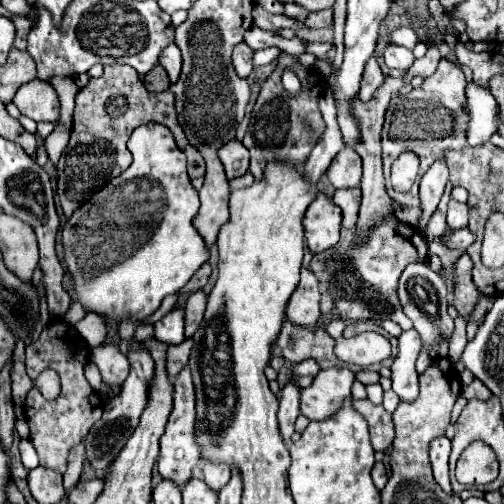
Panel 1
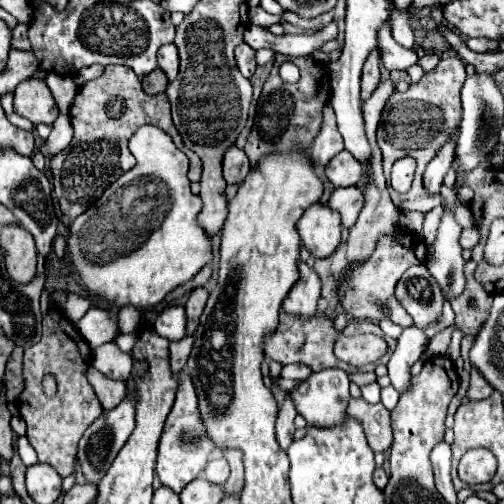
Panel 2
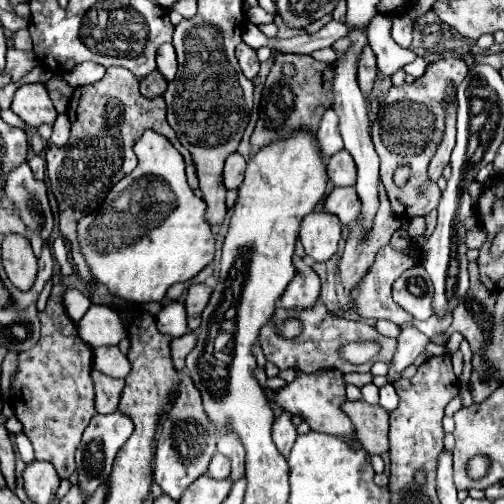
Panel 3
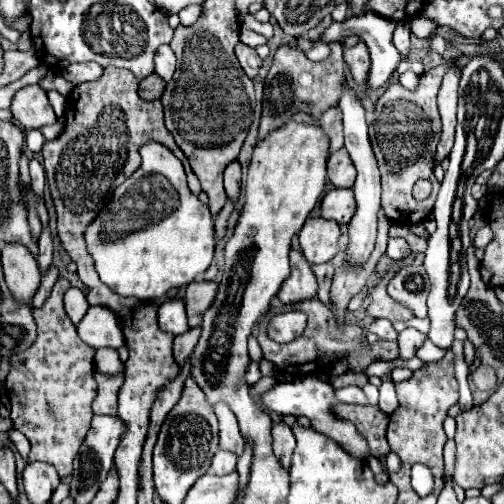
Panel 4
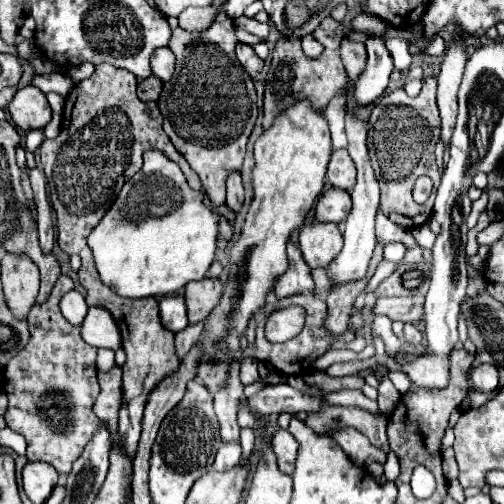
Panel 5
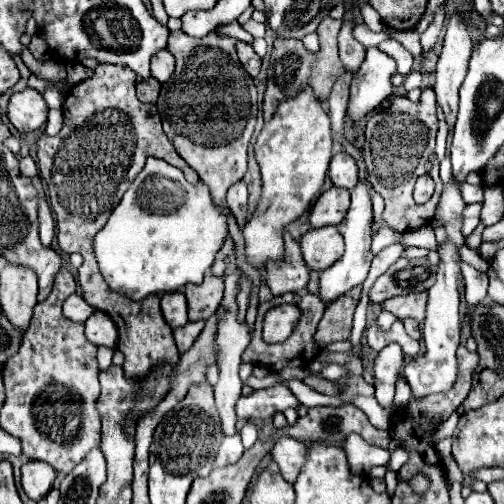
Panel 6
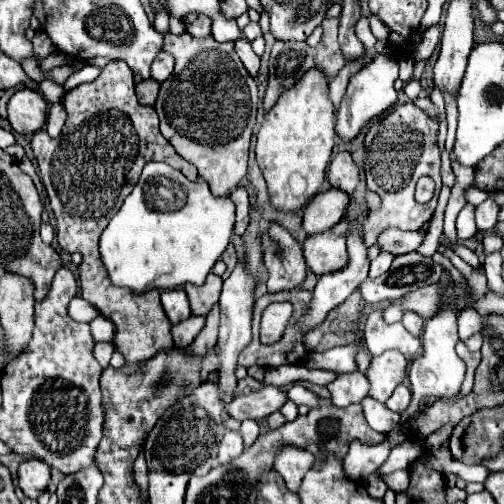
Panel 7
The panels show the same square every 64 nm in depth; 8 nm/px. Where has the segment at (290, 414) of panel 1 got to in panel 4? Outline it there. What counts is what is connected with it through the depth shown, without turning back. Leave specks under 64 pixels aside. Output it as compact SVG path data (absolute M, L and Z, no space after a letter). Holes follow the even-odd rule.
M282 422L278 426L272 428L272 440L274 440L274 454L280 460L282 468L290 468L290 460L292 460L292 452L296 448L296 438L292 436L292 430L288 426L284 426Z

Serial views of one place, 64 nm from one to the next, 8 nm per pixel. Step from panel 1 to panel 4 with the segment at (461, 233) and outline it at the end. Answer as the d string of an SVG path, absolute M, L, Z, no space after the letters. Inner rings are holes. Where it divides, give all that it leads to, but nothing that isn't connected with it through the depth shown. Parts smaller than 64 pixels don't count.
M486 224L484 228L480 228L480 230L478 230L478 234L476 234L476 238L474 238L474 246L476 246L476 248L486 248L486 246L490 244L492 236L494 236L494 234L492 234L490 226Z

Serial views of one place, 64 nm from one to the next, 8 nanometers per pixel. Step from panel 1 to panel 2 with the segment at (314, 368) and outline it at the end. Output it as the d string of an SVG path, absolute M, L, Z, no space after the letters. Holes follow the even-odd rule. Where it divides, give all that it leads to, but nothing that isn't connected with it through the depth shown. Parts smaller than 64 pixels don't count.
M290 364L290 366L284 366L282 368L282 378L290 378L290 380L304 380L306 376L310 376L312 370L310 368L304 368L300 364Z

